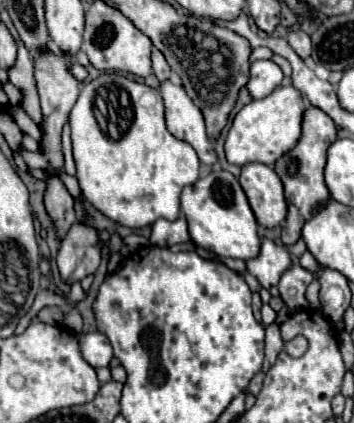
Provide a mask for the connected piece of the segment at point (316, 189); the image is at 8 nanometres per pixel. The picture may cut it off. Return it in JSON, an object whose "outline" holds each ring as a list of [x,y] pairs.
{"outline":[[[311,106],[311,108],[307,108],[307,112],[303,116],[303,134],[301,134],[297,146],[293,150],[289,150],[287,154],[283,154],[275,164],[275,172],[283,180],[285,198],[289,202],[289,214],[287,214],[287,220],[285,220],[283,232],[281,232],[281,240],[285,246],[295,244],[301,236],[303,224],[311,216],[315,216],[319,212],[319,208],[323,208],[329,202],[329,190],[323,180],[323,168],[325,168],[327,148],[335,140],[337,140],[337,128],[331,122],[331,118],[327,118],[327,114],[323,114],[321,110],[315,110]]]}

